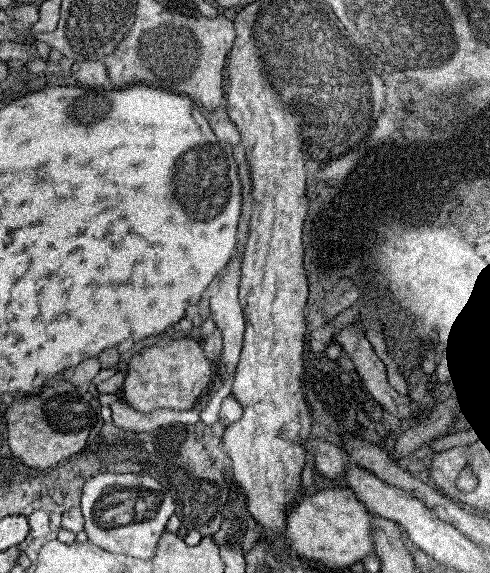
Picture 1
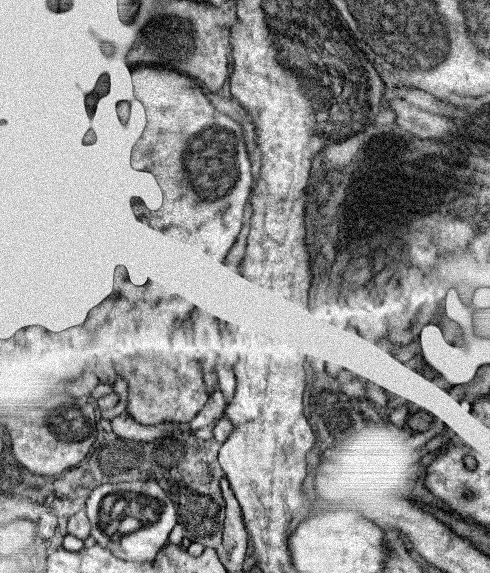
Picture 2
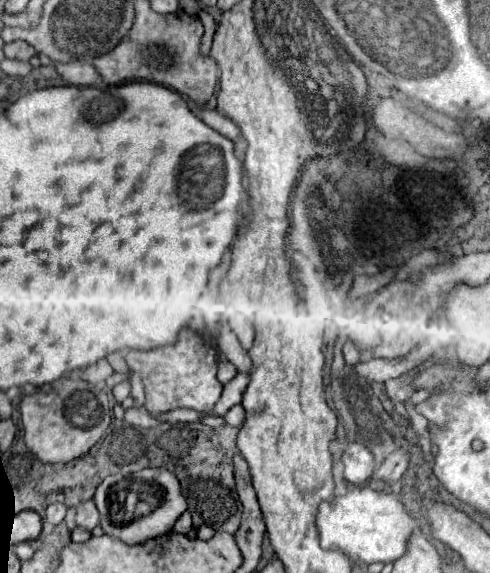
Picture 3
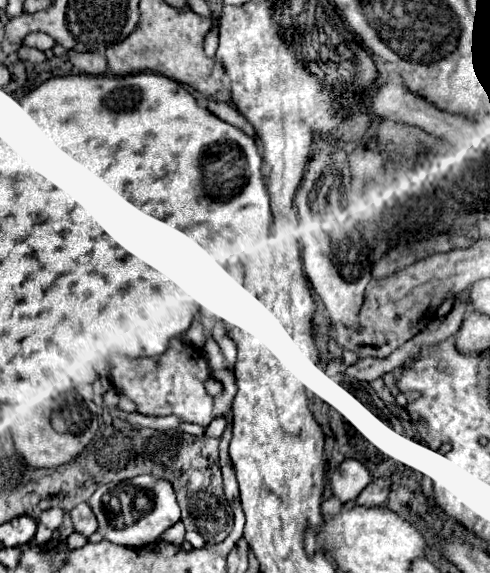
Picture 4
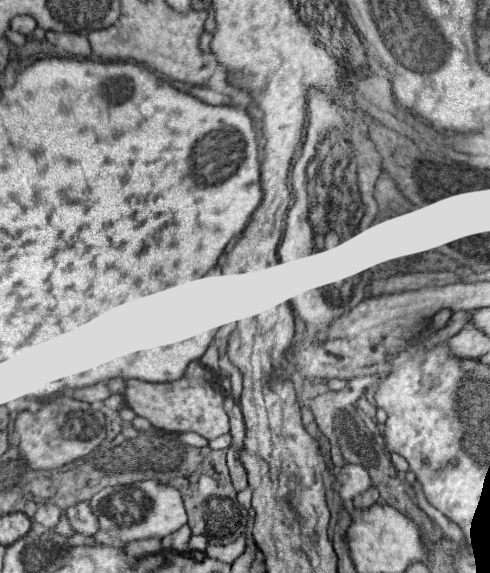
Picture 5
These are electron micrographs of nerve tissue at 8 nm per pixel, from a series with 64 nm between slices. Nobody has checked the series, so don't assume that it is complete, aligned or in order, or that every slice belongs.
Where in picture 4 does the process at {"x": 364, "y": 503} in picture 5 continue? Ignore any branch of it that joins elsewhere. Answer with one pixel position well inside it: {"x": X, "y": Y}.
{"x": 376, "y": 494}

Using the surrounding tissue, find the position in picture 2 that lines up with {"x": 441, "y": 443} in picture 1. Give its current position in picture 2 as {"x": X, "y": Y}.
{"x": 443, "y": 451}

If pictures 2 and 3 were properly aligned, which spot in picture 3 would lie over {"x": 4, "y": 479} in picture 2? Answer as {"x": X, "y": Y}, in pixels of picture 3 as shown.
{"x": 12, "y": 470}

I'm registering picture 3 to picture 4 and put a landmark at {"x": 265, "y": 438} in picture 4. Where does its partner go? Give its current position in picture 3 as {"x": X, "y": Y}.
{"x": 280, "y": 428}

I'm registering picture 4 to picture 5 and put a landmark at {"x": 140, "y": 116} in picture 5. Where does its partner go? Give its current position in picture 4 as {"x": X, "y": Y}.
{"x": 154, "y": 122}

